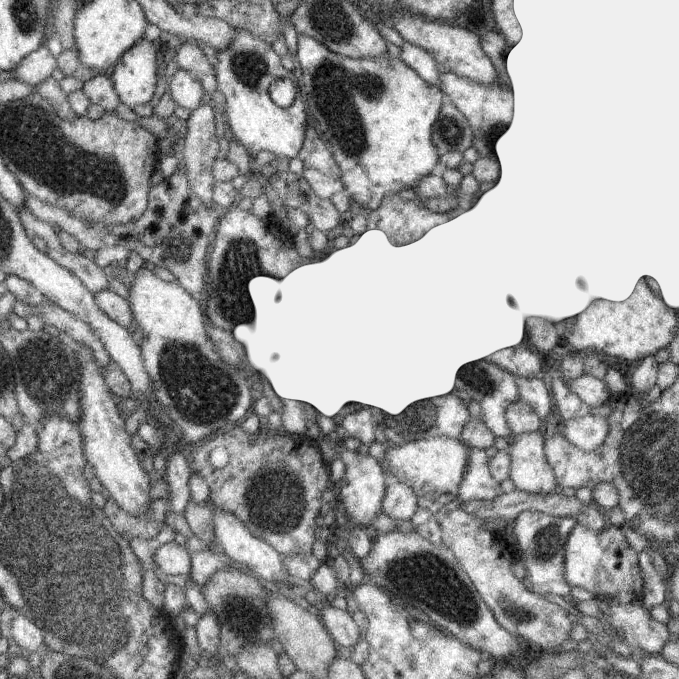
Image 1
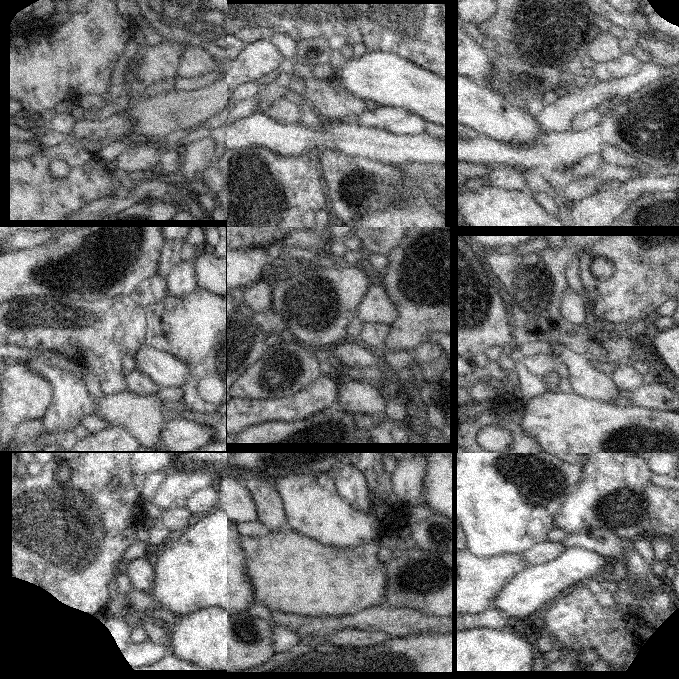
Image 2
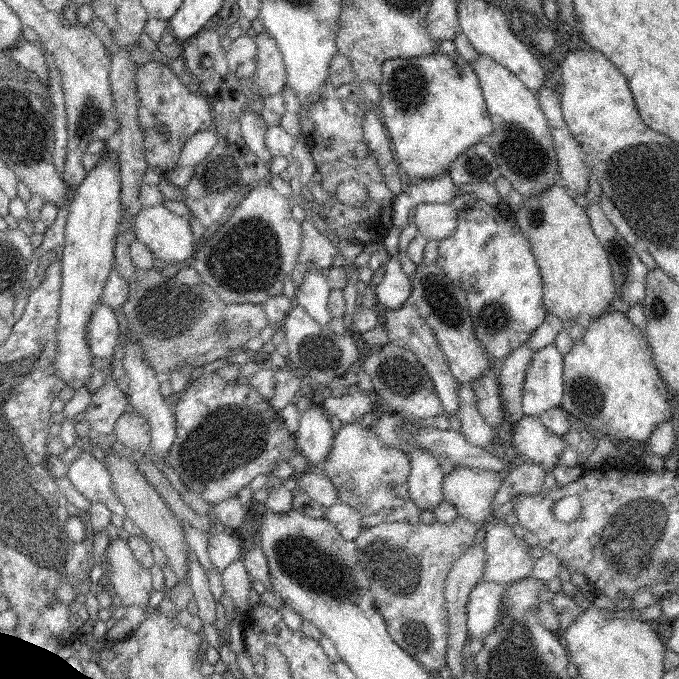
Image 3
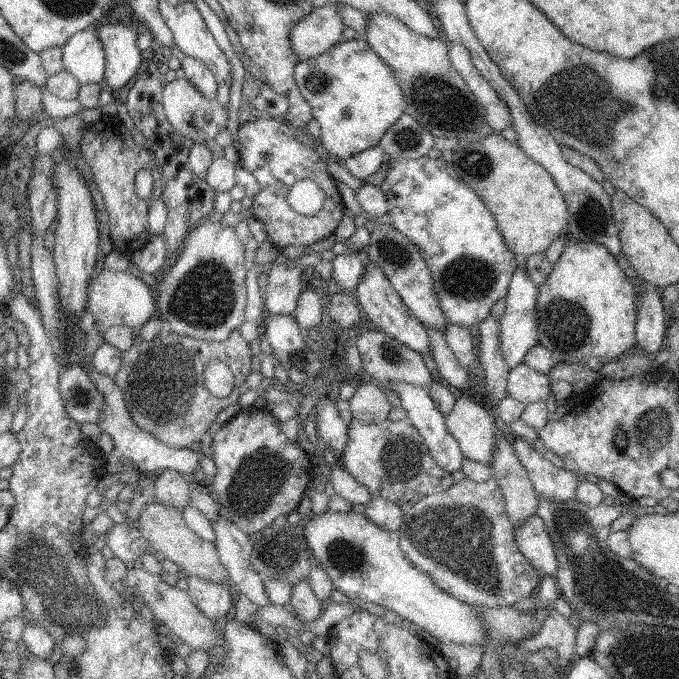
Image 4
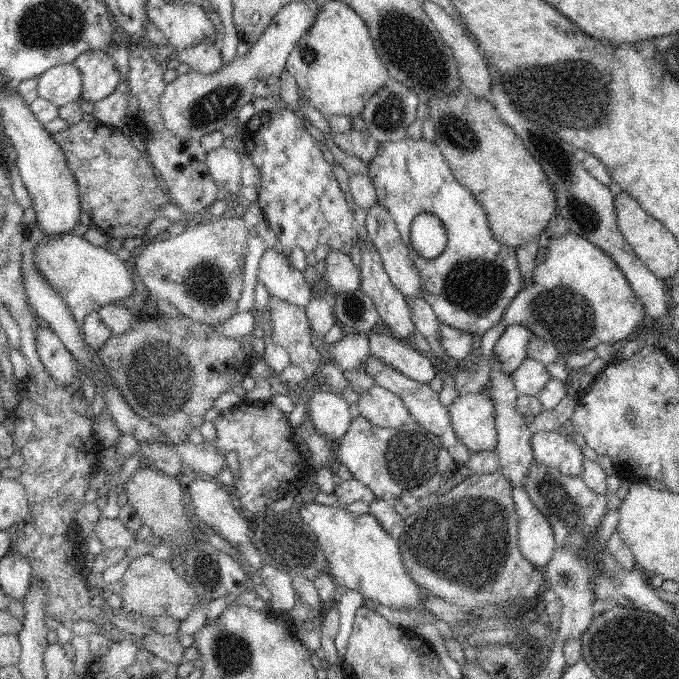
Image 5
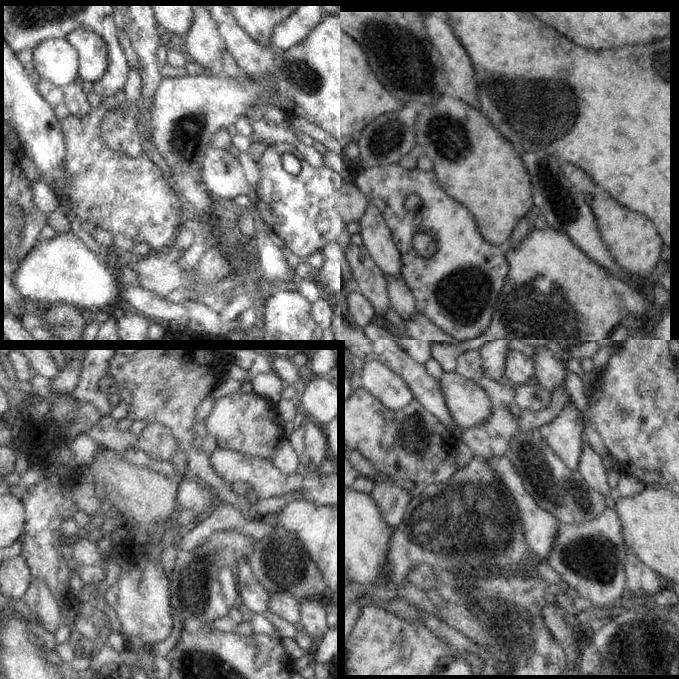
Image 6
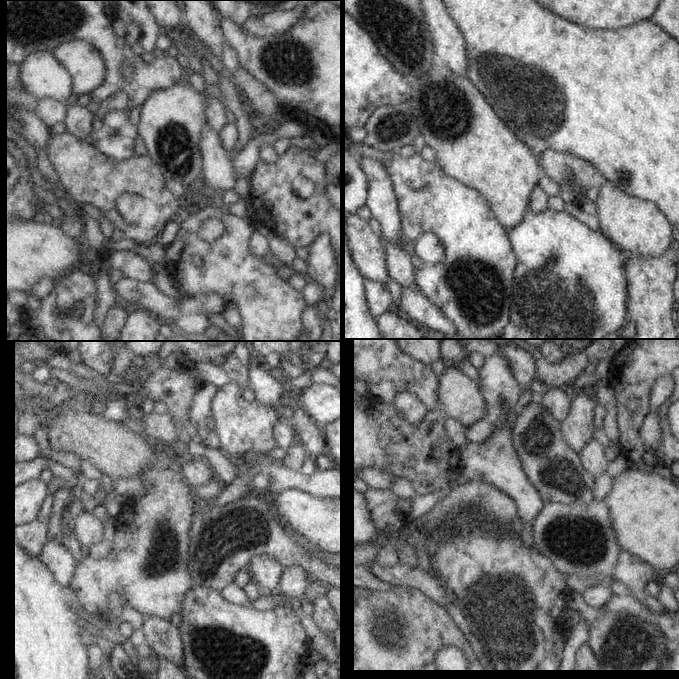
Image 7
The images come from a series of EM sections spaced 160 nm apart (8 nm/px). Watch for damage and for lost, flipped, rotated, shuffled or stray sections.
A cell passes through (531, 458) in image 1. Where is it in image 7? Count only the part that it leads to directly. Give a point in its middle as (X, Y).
(460, 399)

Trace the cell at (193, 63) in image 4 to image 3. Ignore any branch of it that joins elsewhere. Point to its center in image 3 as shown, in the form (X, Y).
(270, 78)

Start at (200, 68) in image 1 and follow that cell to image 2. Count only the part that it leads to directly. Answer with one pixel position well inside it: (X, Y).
(657, 396)

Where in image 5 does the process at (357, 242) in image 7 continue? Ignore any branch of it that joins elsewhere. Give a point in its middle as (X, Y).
(391, 307)

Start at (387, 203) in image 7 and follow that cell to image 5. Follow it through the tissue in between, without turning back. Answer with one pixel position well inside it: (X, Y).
(382, 232)

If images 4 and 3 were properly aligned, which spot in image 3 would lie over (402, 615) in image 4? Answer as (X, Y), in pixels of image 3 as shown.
(318, 624)

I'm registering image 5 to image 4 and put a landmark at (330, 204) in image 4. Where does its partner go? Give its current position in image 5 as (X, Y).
(336, 198)

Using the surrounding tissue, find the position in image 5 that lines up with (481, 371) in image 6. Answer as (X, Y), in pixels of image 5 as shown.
(479, 384)

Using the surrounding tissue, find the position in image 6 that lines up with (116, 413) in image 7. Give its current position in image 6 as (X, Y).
(99, 421)

